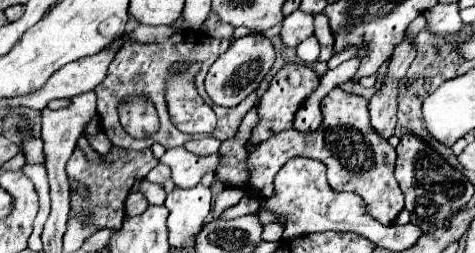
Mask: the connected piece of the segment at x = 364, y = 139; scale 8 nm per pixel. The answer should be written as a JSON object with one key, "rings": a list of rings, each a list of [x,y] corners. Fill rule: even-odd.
{"rings":[[[336,86],[334,90],[330,90],[330,94],[322,98],[320,110],[322,110],[324,120],[316,132],[312,134],[302,134],[296,130],[278,132],[278,136],[272,136],[258,150],[250,154],[248,164],[252,168],[250,184],[252,184],[254,194],[262,198],[272,194],[274,174],[286,160],[294,156],[316,158],[316,160],[324,160],[328,168],[328,184],[334,190],[354,192],[362,196],[368,212],[374,218],[378,218],[386,226],[394,224],[396,216],[404,208],[404,194],[400,192],[398,182],[394,180],[396,150],[390,146],[386,138],[382,138],[372,128],[370,116],[368,116],[368,100]]]}

